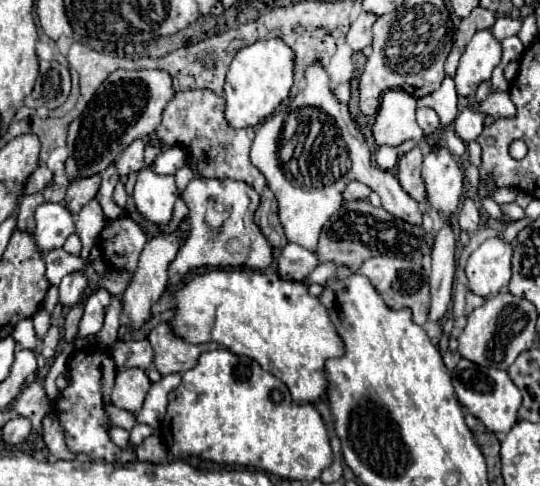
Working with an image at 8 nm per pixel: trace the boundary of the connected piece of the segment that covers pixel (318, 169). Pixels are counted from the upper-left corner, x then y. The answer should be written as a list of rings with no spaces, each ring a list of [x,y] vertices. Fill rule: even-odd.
[[[314,61],[312,65],[306,67],[306,85],[304,89],[298,91],[298,95],[290,101],[288,111],[276,111],[272,113],[256,131],[252,149],[250,149],[250,161],[254,163],[254,167],[258,167],[262,171],[262,175],[266,177],[266,183],[270,187],[270,191],[276,195],[278,201],[278,209],[280,209],[280,221],[282,227],[286,231],[288,241],[294,241],[302,247],[306,247],[308,251],[316,251],[318,245],[318,237],[320,231],[324,227],[324,223],[330,219],[330,215],[334,215],[334,211],[338,211],[338,207],[342,207],[342,191],[346,189],[346,185],[350,181],[362,181],[366,183],[372,191],[376,191],[382,197],[382,205],[388,213],[392,213],[394,217],[408,221],[408,223],[422,223],[422,209],[420,205],[402,189],[402,185],[398,183],[398,177],[394,173],[382,171],[378,167],[374,167],[370,163],[370,149],[366,145],[364,135],[358,131],[354,119],[348,113],[348,105],[338,101],[336,95],[330,89],[330,75],[326,71],[326,67],[322,67],[322,63]],[[298,111],[302,113],[302,121],[300,121],[300,145],[296,147],[296,161],[288,161],[282,163],[280,161],[280,135],[282,135],[282,127],[286,121],[286,115]]]

